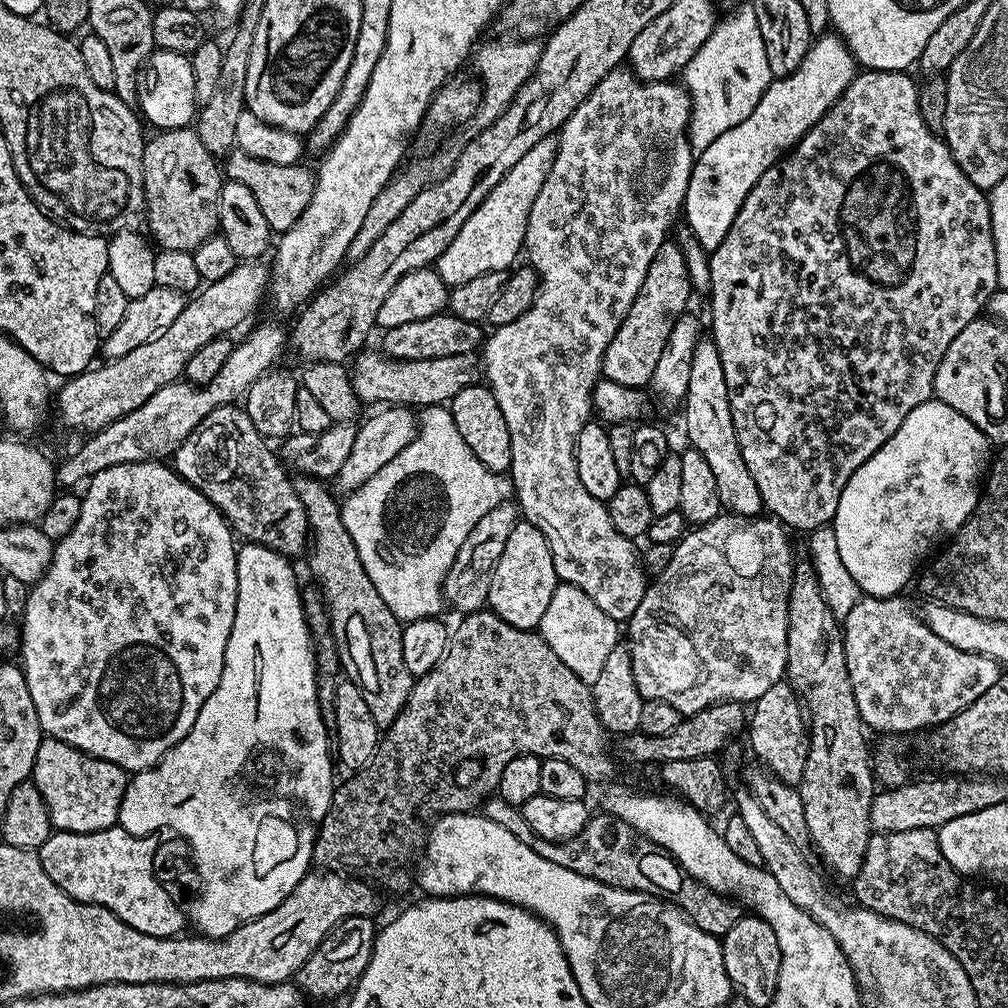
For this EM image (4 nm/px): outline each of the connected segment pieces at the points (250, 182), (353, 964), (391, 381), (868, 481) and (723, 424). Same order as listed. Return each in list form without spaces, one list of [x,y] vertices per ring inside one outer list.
[[[232,150],[223,157],[222,172],[227,179],[242,182],[242,186],[249,188],[273,233],[279,234],[290,230],[290,226],[294,226],[294,222],[302,218],[302,210],[310,206],[310,198],[316,185],[316,173],[311,167],[308,169],[306,164],[301,162],[278,166],[274,162],[262,162],[258,158],[250,158],[242,151]]]
[[[351,916],[342,921],[324,941],[317,946],[314,954],[305,964],[296,971],[294,977],[305,997],[316,1000],[332,1000],[349,991],[359,980],[360,975],[366,970],[366,966],[372,957],[372,943],[376,940],[377,925],[371,916]]]
[[[380,350],[368,351],[361,351],[350,364],[352,389],[365,405],[411,406],[416,410],[435,408],[447,405],[466,386],[478,380],[478,360],[471,352],[446,354],[446,358],[396,360]]]
[[[938,399],[922,402],[906,414],[902,426],[894,430],[890,439],[854,470],[850,482],[846,482],[842,490],[842,498],[838,498],[836,517],[830,525],[838,538],[842,563],[850,570],[850,578],[854,578],[863,595],[900,596],[903,593],[912,575],[914,580],[921,565],[933,555],[932,547],[955,536],[972,517],[993,456],[994,448],[988,436],[982,434],[970,418]]]
[[[701,338],[694,348],[694,366],[690,366],[690,386],[682,401],[684,408],[684,428],[688,431],[687,443],[706,458],[710,471],[714,473],[714,482],[718,485],[718,498],[721,505],[734,516],[759,516],[765,511],[762,494],[758,494],[758,482],[746,470],[746,458],[742,458],[742,450],[738,446],[738,434],[734,430],[734,418],[728,401],[726,390],[726,374],[722,374],[722,354],[718,354],[718,346],[711,338]]]

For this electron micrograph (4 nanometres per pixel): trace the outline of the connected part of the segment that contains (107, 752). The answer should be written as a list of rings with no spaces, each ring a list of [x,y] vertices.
[[[143,460],[142,462],[119,464],[118,466],[110,466],[98,474],[94,474],[91,480],[87,481],[85,488],[88,489],[82,492],[82,514],[78,514],[78,522],[74,522],[74,530],[70,530],[70,534],[66,534],[66,538],[55,541],[52,550],[52,561],[48,563],[48,568],[43,576],[29,587],[24,615],[22,617],[22,623],[24,625],[21,623],[18,628],[18,653],[20,652],[18,663],[24,669],[26,686],[30,686],[30,698],[34,702],[34,710],[38,714],[41,733],[44,736],[58,738],[62,742],[66,742],[86,754],[102,758],[106,762],[114,762],[118,766],[122,766],[124,771],[129,774],[143,772],[146,768],[153,768],[188,733],[190,726],[194,726],[194,718],[198,718],[198,710],[202,710],[202,706],[210,698],[210,694],[214,694],[214,690],[222,678],[222,666],[226,658],[226,642],[230,642],[230,630],[234,626],[234,614],[236,613],[236,595],[238,594],[236,554],[238,544],[234,539],[232,529],[228,527],[228,520],[216,509],[214,502],[210,502],[210,498],[206,498],[204,492],[200,492],[190,482],[186,482],[177,474],[175,467],[168,465],[167,468],[166,465],[167,463],[159,460]]]

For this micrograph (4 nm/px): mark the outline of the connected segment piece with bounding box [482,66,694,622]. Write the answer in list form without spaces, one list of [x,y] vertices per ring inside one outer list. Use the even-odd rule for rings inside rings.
[[[621,66],[616,68],[610,74],[606,74],[606,78],[602,78],[602,82],[598,82],[598,86],[594,86],[594,90],[590,90],[590,94],[578,106],[578,110],[574,110],[574,114],[570,114],[570,118],[560,127],[558,139],[556,140],[556,157],[554,158],[554,166],[550,168],[550,174],[546,174],[546,182],[542,182],[542,190],[538,190],[538,198],[534,198],[533,206],[530,207],[528,225],[526,226],[526,234],[524,240],[524,248],[526,256],[528,252],[527,263],[536,269],[538,277],[538,291],[534,302],[517,320],[509,324],[501,324],[495,329],[496,332],[487,337],[482,344],[482,353],[484,352],[484,360],[482,356],[482,376],[486,381],[487,387],[492,389],[493,394],[498,398],[498,406],[502,410],[502,416],[506,418],[506,430],[510,430],[510,454],[512,455],[512,466],[510,469],[510,484],[514,489],[514,499],[520,505],[523,519],[529,524],[538,526],[538,530],[542,530],[542,534],[546,538],[546,542],[552,548],[552,557],[554,558],[554,570],[556,571],[557,581],[565,584],[573,584],[578,586],[578,590],[582,590],[586,594],[586,598],[590,598],[590,602],[594,602],[594,606],[598,606],[598,610],[602,610],[602,614],[606,614],[610,618],[614,618],[617,622],[627,622],[631,620],[634,610],[638,610],[638,602],[642,602],[644,591],[649,586],[650,580],[646,575],[645,569],[642,567],[641,553],[636,553],[637,545],[630,539],[626,538],[614,528],[614,522],[610,520],[607,503],[598,498],[594,498],[594,494],[590,494],[586,490],[586,486],[582,486],[582,478],[578,478],[578,470],[576,469],[576,439],[582,430],[582,426],[587,424],[593,415],[592,392],[596,389],[596,381],[601,379],[602,369],[604,366],[604,355],[610,346],[610,342],[614,338],[614,334],[618,330],[618,326],[626,318],[626,314],[630,310],[630,306],[634,302],[634,298],[638,294],[638,290],[642,286],[642,282],[646,278],[646,270],[650,270],[650,262],[654,262],[654,254],[658,250],[658,246],[662,246],[666,237],[669,235],[668,227],[681,215],[684,199],[686,198],[686,190],[690,182],[690,174],[692,173],[692,165],[694,163],[694,153],[692,151],[692,143],[688,141],[688,124],[692,120],[692,100],[688,97],[688,89],[680,82],[669,82],[667,80],[642,80],[631,67]]]

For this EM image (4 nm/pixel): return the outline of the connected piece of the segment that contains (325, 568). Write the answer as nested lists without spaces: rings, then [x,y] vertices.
[[[301,475],[292,480],[292,485],[306,508],[310,533],[308,568],[328,607],[341,669],[347,679],[360,686],[376,727],[386,730],[398,718],[402,706],[406,706],[414,683],[410,670],[406,670],[406,658],[402,658],[402,622],[382,602],[382,594],[374,590],[374,582],[370,582],[362,558],[358,558],[354,538],[350,538],[350,530],[344,525],[341,501],[332,497],[328,489],[331,487],[323,480]]]

